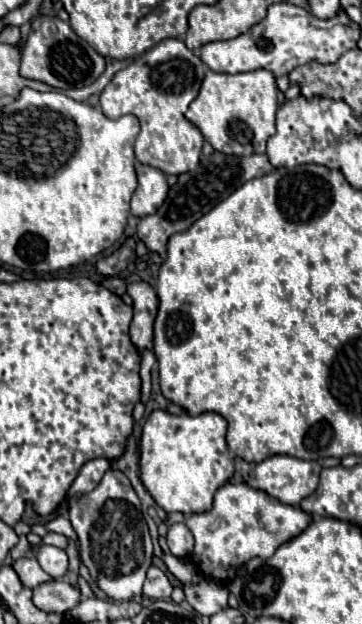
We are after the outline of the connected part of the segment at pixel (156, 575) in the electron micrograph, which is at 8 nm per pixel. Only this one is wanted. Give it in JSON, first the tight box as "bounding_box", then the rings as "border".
{"bounding_box":[143,566,173,600],"border":[[[151,566],[147,572],[145,586],[143,586],[143,596],[151,598],[151,600],[169,600],[171,590],[173,590],[173,586],[171,586],[169,578],[165,576],[165,572],[159,570],[157,566]]]}

